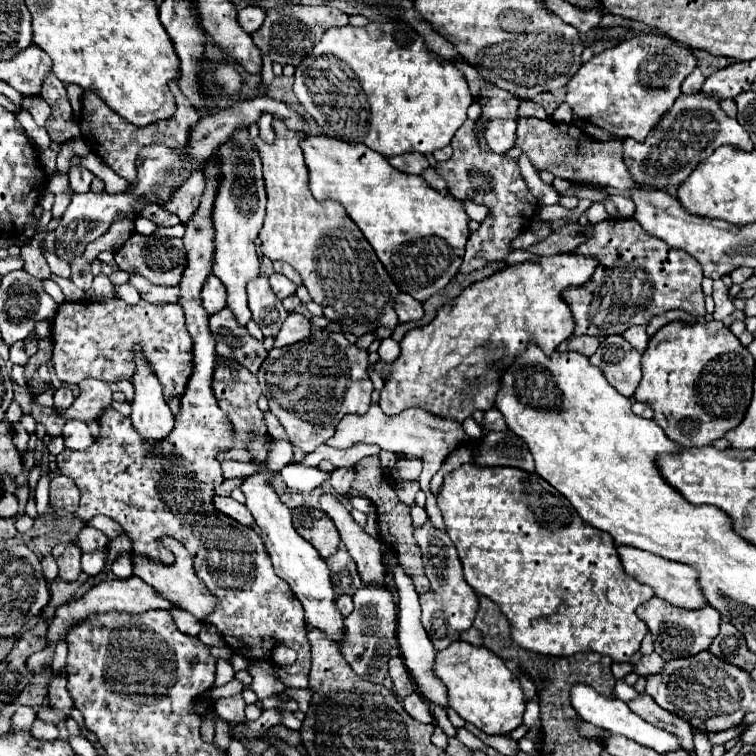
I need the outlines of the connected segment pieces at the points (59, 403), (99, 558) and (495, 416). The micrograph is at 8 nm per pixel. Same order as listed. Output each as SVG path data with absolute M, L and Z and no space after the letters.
M62 386L54 392L54 408L64 412L66 408L70 408L70 404L74 402L74 394L70 390L70 386Z
M96 550L96 552L86 552L82 554L82 570L88 576L96 576L104 570L104 564L108 560L108 550Z
M492 408L492 410L488 410L488 412L484 412L484 420L482 420L482 428L486 430L486 432L498 432L498 430L506 430L508 426L506 426L506 422L504 422L504 418L502 418L502 414L496 410L496 408Z

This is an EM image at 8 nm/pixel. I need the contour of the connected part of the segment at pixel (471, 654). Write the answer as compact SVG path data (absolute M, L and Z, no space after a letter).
M452 642L446 650L438 652L434 672L448 688L450 708L454 708L466 722L474 724L478 730L490 736L508 736L522 724L526 700L520 682L504 666L504 662L484 646L476 648L468 642Z

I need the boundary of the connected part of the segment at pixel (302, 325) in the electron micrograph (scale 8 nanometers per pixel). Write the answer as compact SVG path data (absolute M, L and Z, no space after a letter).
M292 312L284 320L280 332L274 336L274 346L276 348L290 346L290 344L304 340L306 336L310 336L310 320L304 318L302 314L298 314L298 312Z

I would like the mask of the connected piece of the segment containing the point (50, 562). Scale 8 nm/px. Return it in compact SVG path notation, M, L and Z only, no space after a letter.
M46 554L46 556L42 558L42 570L44 570L44 576L46 576L48 582L52 582L54 578L58 578L58 566L56 566L52 554Z

